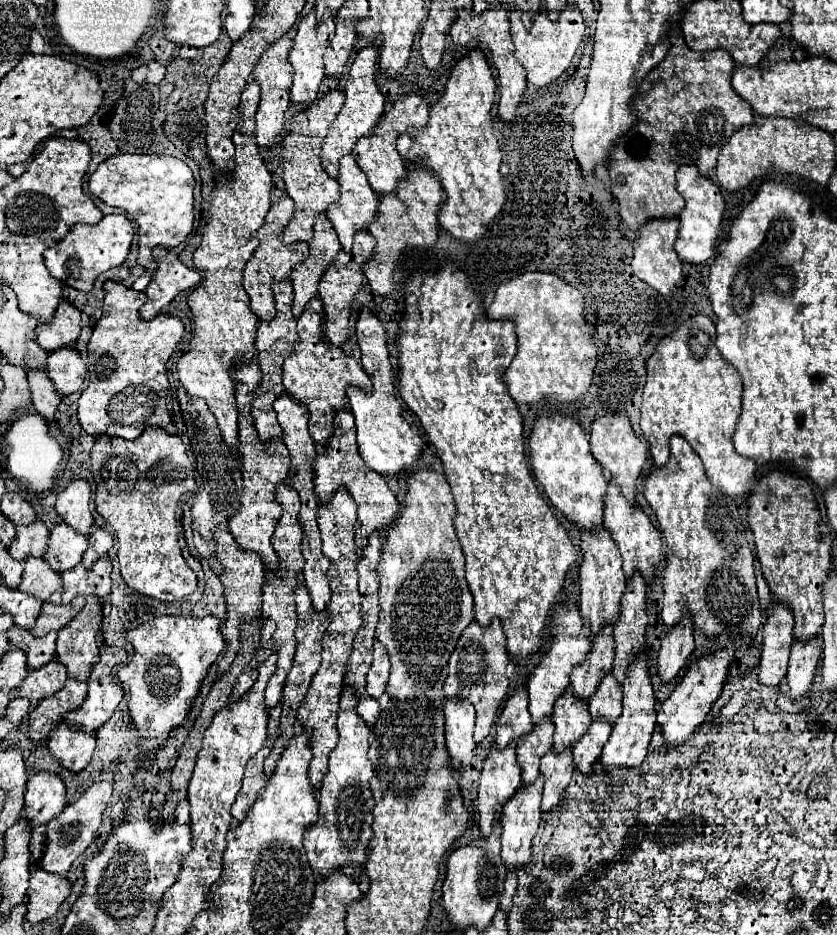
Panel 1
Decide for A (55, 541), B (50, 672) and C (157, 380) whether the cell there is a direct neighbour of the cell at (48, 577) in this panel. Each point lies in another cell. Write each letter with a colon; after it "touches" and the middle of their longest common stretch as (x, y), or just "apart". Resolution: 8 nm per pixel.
A: touches (51, 566)
B: apart
C: apart

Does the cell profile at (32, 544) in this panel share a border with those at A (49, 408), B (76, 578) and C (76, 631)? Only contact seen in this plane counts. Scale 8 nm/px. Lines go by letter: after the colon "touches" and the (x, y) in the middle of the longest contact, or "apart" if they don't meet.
A: apart
B: apart
C: apart

